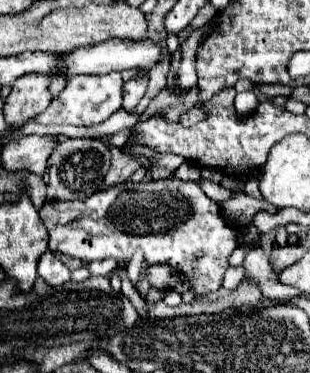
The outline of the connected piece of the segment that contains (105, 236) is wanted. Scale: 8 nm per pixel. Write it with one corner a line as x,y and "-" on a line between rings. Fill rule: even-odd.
177,178
171,180
149,180
149,182
123,182
111,186
107,192
95,192
85,200
75,202
49,202
39,210
39,218
49,232
49,248
71,258
95,262
103,258
115,258
129,262
137,248
145,252
149,264
169,262
177,272
187,278
193,286
195,296
209,296
221,288
225,270
229,268
229,254
237,248
237,230
223,220
219,204
215,204
199,184
183,182
-
203,252
201,258
195,254

